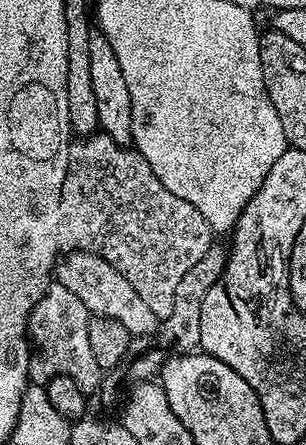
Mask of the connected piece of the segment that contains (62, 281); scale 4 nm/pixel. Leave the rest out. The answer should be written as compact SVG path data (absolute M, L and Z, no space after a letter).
M69 250L66 255L66 258L64 255L55 267L56 285L67 288L67 292L71 292L74 296L79 296L83 308L87 308L92 317L119 320L119 324L123 324L123 328L127 328L131 336L158 333L159 319L155 316L155 312L151 312L150 306L141 299L139 292L131 288L127 276L111 268L111 264L107 264L107 260L103 260L98 254Z

